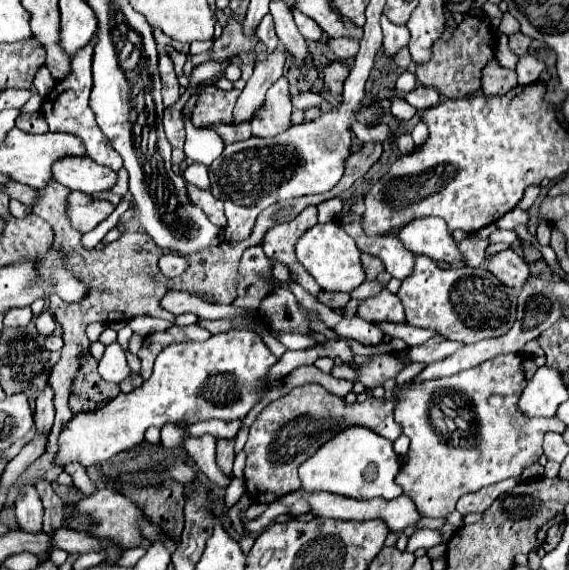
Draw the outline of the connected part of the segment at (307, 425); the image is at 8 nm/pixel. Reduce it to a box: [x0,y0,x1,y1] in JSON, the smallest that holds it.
[245,383,403,503]

